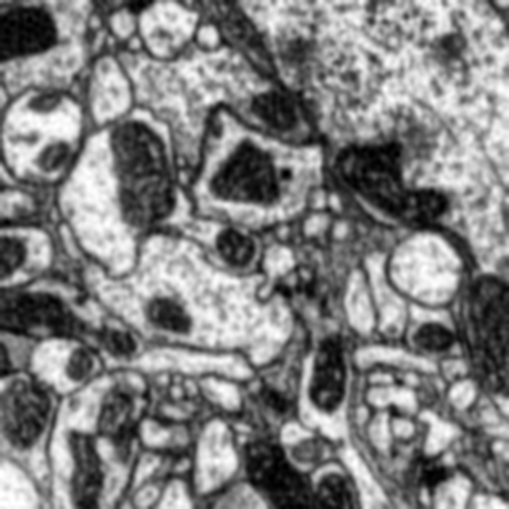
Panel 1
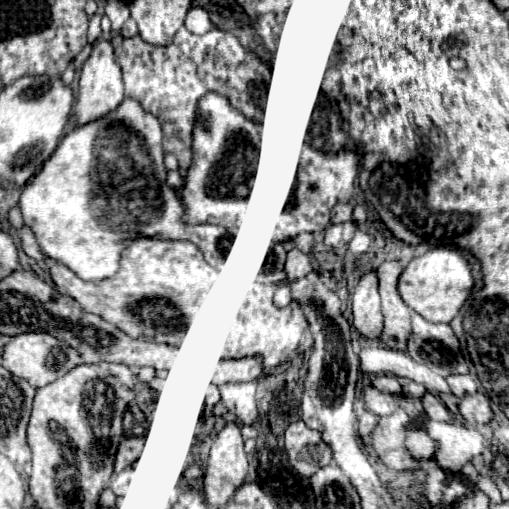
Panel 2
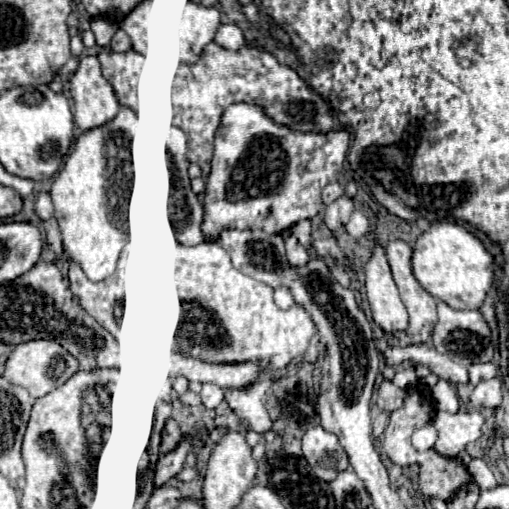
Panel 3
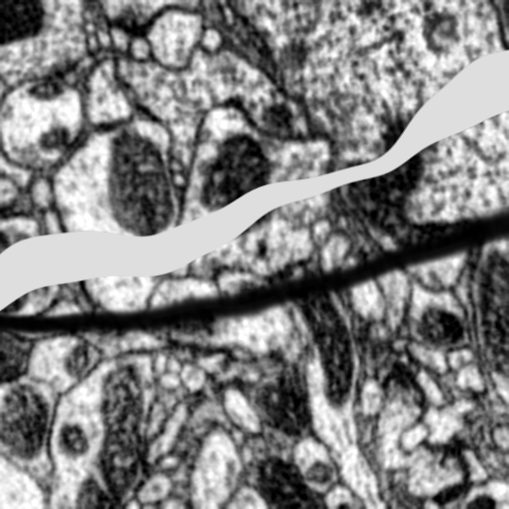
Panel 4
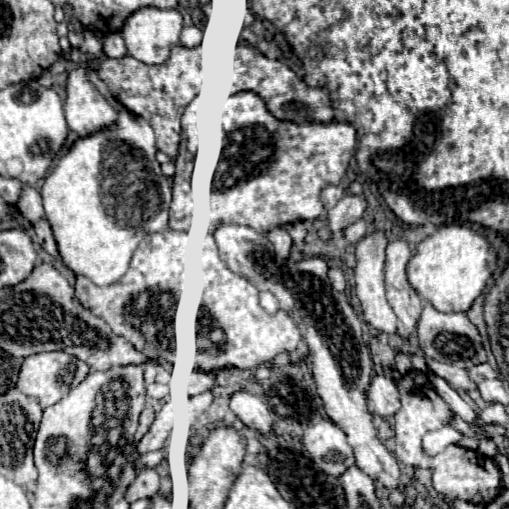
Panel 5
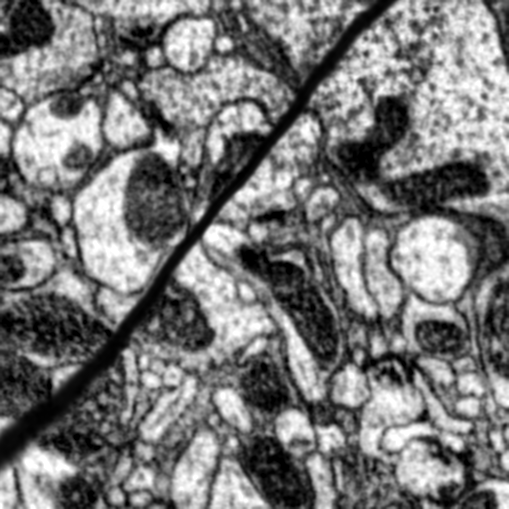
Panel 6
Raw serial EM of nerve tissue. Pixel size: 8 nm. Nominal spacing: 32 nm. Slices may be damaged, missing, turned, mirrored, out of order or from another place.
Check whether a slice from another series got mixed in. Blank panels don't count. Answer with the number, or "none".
none

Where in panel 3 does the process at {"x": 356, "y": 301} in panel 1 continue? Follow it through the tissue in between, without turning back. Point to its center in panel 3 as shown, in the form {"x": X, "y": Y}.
{"x": 389, "y": 313}

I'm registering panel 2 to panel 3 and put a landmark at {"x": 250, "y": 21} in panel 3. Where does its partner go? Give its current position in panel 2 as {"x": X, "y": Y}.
{"x": 215, "y": 4}

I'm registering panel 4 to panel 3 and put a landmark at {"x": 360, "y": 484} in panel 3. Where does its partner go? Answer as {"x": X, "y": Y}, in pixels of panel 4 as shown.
{"x": 352, "y": 496}

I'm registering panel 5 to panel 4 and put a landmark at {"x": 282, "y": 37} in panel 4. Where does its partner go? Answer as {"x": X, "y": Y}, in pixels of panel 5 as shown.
{"x": 304, "y": 31}

